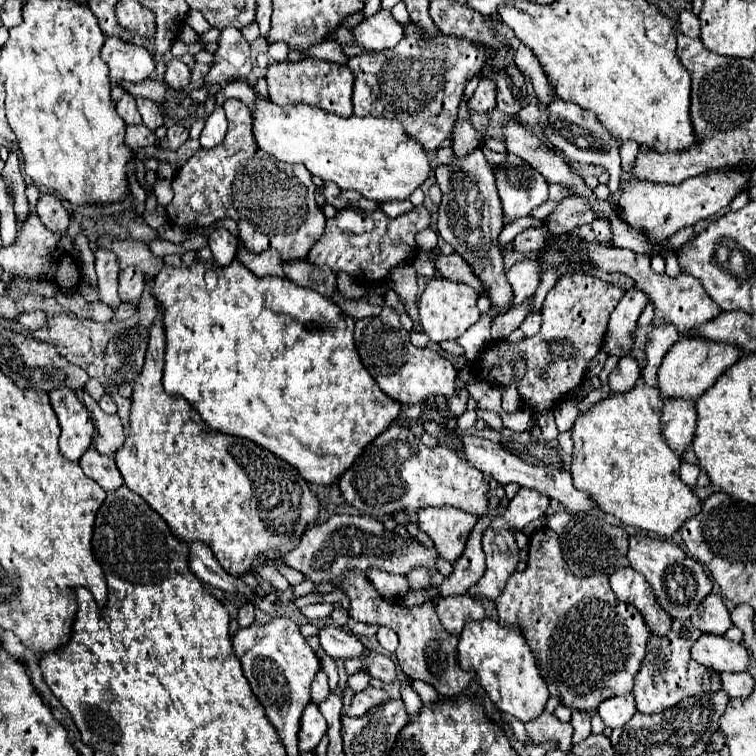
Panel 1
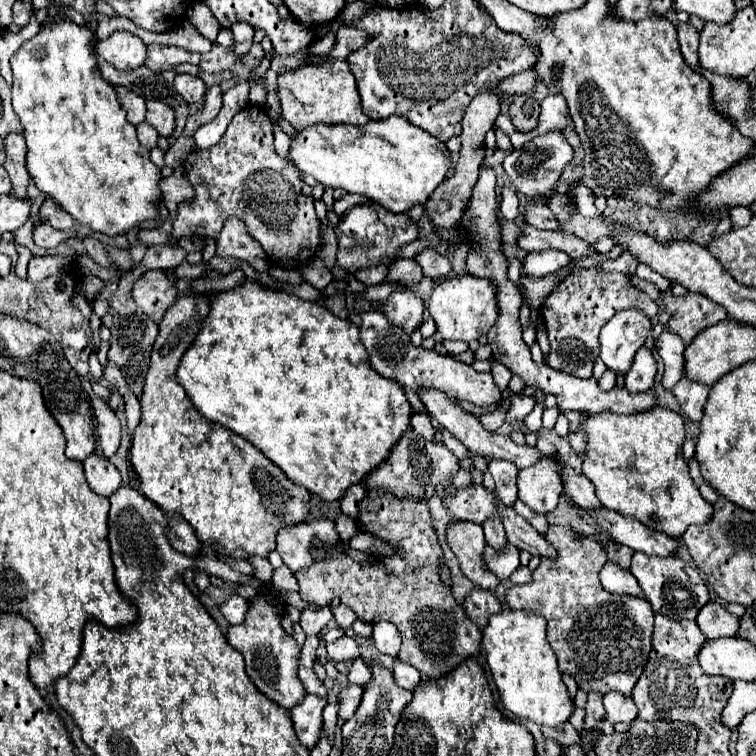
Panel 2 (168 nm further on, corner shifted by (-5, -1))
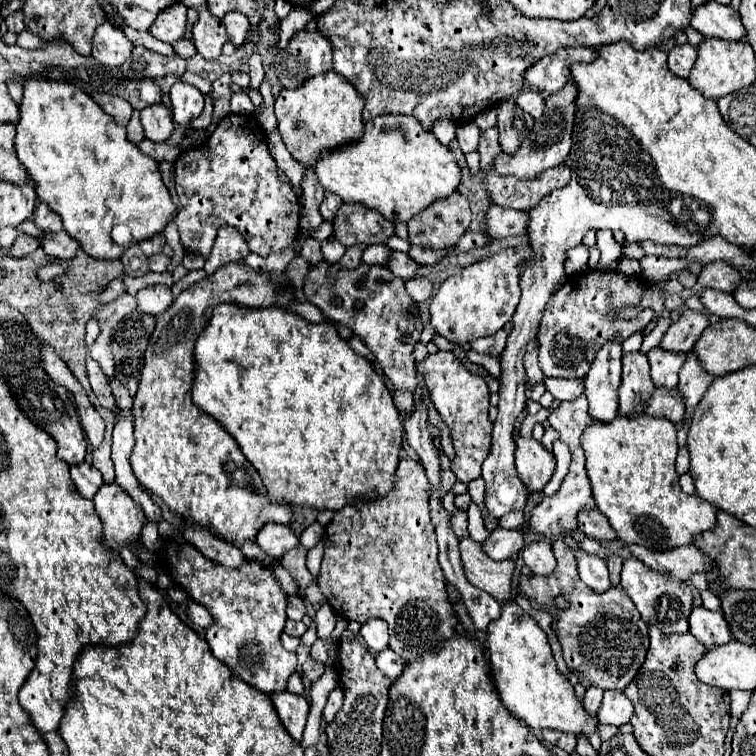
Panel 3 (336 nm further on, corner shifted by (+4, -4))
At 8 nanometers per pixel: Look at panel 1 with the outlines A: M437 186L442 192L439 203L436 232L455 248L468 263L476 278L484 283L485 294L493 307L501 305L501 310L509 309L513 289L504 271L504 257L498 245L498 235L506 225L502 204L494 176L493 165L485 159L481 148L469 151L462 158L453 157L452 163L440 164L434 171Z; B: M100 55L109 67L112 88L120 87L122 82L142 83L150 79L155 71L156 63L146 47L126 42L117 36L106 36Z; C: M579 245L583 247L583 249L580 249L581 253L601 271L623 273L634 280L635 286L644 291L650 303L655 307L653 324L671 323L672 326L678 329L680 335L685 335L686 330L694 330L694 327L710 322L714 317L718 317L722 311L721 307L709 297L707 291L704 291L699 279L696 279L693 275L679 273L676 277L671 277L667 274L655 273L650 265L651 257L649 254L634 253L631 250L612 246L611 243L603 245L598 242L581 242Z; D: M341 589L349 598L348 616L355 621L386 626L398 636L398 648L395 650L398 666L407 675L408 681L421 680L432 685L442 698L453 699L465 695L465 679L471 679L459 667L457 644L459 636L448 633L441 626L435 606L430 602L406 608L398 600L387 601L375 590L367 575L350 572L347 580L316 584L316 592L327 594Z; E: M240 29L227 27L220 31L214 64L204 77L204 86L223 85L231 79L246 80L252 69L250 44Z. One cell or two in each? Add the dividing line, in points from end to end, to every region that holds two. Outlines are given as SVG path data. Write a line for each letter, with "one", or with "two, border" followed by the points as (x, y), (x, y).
A: one
B: one
C: one
D: one
E: one

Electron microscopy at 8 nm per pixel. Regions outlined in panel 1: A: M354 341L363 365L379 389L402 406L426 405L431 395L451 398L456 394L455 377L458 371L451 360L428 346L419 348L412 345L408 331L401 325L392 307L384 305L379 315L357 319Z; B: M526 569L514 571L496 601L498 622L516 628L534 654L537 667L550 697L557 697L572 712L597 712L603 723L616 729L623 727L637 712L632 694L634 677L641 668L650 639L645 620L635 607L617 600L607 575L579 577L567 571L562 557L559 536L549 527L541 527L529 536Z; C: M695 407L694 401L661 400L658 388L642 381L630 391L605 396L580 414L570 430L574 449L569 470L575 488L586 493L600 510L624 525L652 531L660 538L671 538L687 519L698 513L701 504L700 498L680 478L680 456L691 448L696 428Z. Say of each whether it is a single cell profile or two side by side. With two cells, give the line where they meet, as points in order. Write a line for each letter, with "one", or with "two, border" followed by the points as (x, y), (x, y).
A: one
B: two, border (631, 693), (627, 692), (607, 698), (596, 709), (597, 711)
C: two, border (664, 400), (659, 417), (660, 432), (664, 440), (679, 456)

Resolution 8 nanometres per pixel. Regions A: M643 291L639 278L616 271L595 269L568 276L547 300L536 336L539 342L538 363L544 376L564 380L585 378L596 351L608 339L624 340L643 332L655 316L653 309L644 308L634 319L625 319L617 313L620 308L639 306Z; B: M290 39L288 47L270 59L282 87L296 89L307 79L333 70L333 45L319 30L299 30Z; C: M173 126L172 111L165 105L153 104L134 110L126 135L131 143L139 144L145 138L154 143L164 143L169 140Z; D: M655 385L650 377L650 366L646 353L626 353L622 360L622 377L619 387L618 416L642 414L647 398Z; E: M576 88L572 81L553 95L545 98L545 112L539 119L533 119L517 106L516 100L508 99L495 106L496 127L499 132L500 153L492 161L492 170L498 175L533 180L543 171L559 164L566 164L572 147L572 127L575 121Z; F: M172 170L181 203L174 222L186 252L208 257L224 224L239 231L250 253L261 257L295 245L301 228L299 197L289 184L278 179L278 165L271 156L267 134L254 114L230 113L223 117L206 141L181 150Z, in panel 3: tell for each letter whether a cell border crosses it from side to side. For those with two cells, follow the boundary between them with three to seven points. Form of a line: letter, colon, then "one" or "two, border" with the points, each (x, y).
A: one
B: one
C: two, border (139, 109), (139, 122), (146, 137)
D: one
E: two, border (534, 119), (530, 132), (512, 153), (500, 150)
F: one

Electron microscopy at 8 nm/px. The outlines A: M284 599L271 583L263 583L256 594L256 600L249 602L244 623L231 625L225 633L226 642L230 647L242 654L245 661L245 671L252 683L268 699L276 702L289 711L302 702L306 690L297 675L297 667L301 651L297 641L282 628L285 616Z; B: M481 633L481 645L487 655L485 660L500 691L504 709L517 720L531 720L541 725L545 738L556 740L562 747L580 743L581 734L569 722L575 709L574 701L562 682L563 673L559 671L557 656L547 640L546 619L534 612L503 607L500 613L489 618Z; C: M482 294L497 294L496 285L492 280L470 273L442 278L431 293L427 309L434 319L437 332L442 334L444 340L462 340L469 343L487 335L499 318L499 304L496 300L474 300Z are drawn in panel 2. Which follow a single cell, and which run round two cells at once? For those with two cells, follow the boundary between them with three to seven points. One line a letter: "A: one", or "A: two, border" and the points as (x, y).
A: one
B: two, border (568, 721), (566, 720), (557, 726), (541, 725)
C: one

